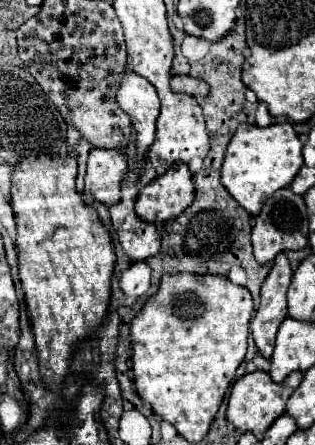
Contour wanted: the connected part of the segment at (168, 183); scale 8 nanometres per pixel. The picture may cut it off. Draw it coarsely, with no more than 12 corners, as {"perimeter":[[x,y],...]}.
{"perimeter":[[175,164],[139,192],[141,222],[169,222],[193,202],[189,168]]}

